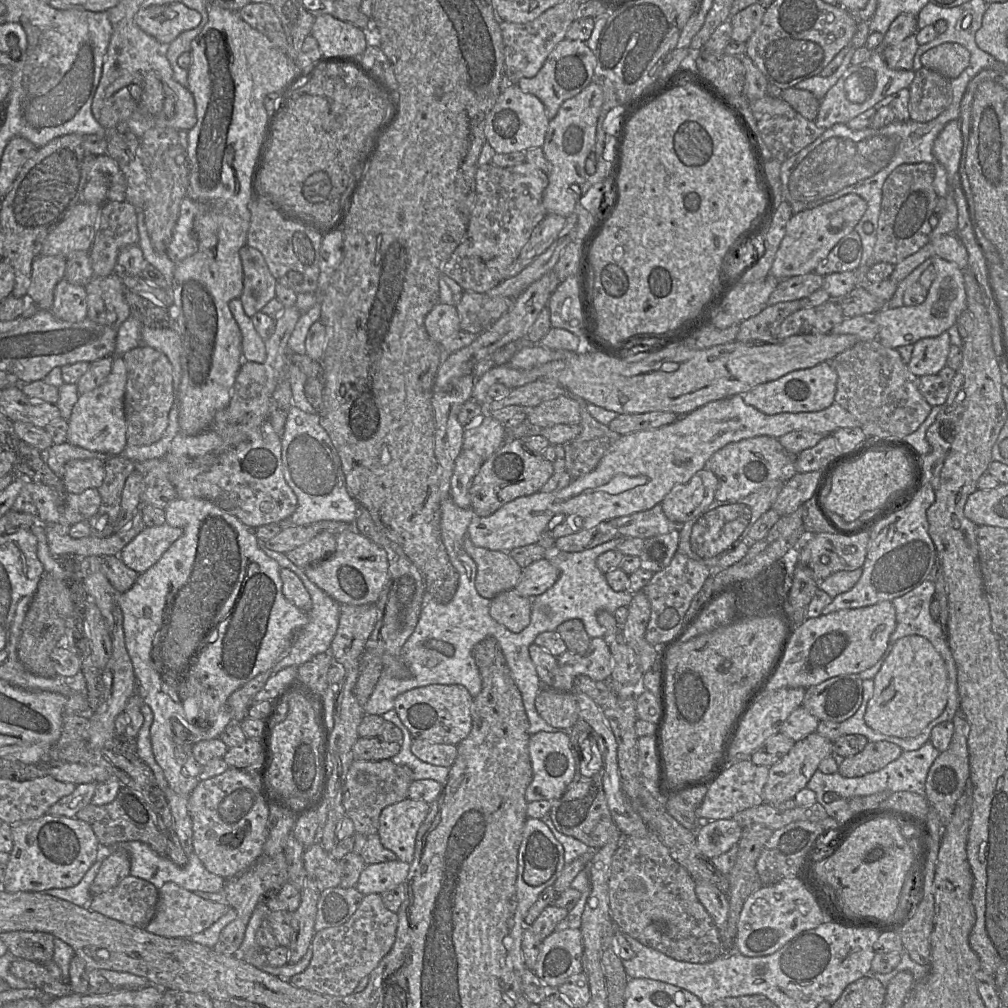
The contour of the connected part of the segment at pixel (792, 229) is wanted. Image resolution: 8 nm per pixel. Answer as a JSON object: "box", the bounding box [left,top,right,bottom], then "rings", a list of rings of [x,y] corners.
{"box":[770,193,867,280],"rings":[[[850,193],[816,208],[793,214],[787,223],[770,274],[778,280],[784,280],[814,272],[836,244],[854,230],[866,210],[867,202],[861,196]]]}

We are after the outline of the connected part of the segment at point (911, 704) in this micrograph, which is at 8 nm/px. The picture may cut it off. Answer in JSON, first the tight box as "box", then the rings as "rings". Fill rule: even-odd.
{"box":[865,635,947,738],"rings":[[[908,635],[900,638],[893,646],[878,673],[873,678],[874,691],[870,698],[865,723],[873,730],[898,738],[915,738],[944,711],[947,701],[947,669],[941,655],[926,638],[919,635]]]}

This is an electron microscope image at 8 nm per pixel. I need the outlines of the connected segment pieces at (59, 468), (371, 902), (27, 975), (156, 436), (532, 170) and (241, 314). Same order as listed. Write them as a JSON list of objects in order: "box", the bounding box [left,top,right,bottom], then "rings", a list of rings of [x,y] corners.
[{"box":[41,442,109,479],"rings":[[[68,442],[62,444],[53,444],[45,451],[41,451],[44,455],[44,459],[50,469],[54,474],[62,479],[64,475],[65,464],[73,459],[89,459],[89,458],[99,458],[105,462],[109,457],[106,453],[93,452],[75,445],[72,445]]]},{"box":[289,894,398,996],"rings":[[[381,894],[365,895],[350,919],[340,926],[315,933],[311,948],[313,956],[308,967],[295,974],[289,982],[295,987],[322,995],[347,996],[354,993],[363,977],[377,967],[392,948],[398,925],[398,915],[387,909]]]},{"box":[9,959,72,998],"rings":[[[17,959],[11,963],[9,970],[47,997],[59,998],[72,993],[69,983],[54,978],[43,963]]]},{"box":[122,345,175,444],"rings":[[[145,345],[127,351],[122,358],[127,372],[124,396],[127,444],[153,444],[162,437],[169,412],[175,402],[172,366],[165,354]]]},{"box":[443,161,547,293],"rings":[[[526,161],[508,167],[498,167],[492,163],[479,166],[476,171],[476,201],[467,233],[462,243],[444,264],[443,274],[456,281],[463,291],[486,293],[502,282],[506,270],[518,258],[532,231],[547,214],[542,203],[543,192],[547,185],[547,174]]]},{"box":[229,299,266,363],"rings":[[[240,299],[231,300],[229,309],[241,331],[244,361],[263,363],[266,359],[265,342],[255,330],[251,317],[246,315]]]}]

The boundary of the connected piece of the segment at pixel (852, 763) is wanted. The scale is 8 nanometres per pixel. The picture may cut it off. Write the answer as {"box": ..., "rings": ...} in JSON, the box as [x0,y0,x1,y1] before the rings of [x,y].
{"box":[838,741,902,778],"rings":[[[868,741],[862,751],[844,758],[838,773],[846,778],[861,777],[884,768],[902,752],[902,748],[888,741]]]}

